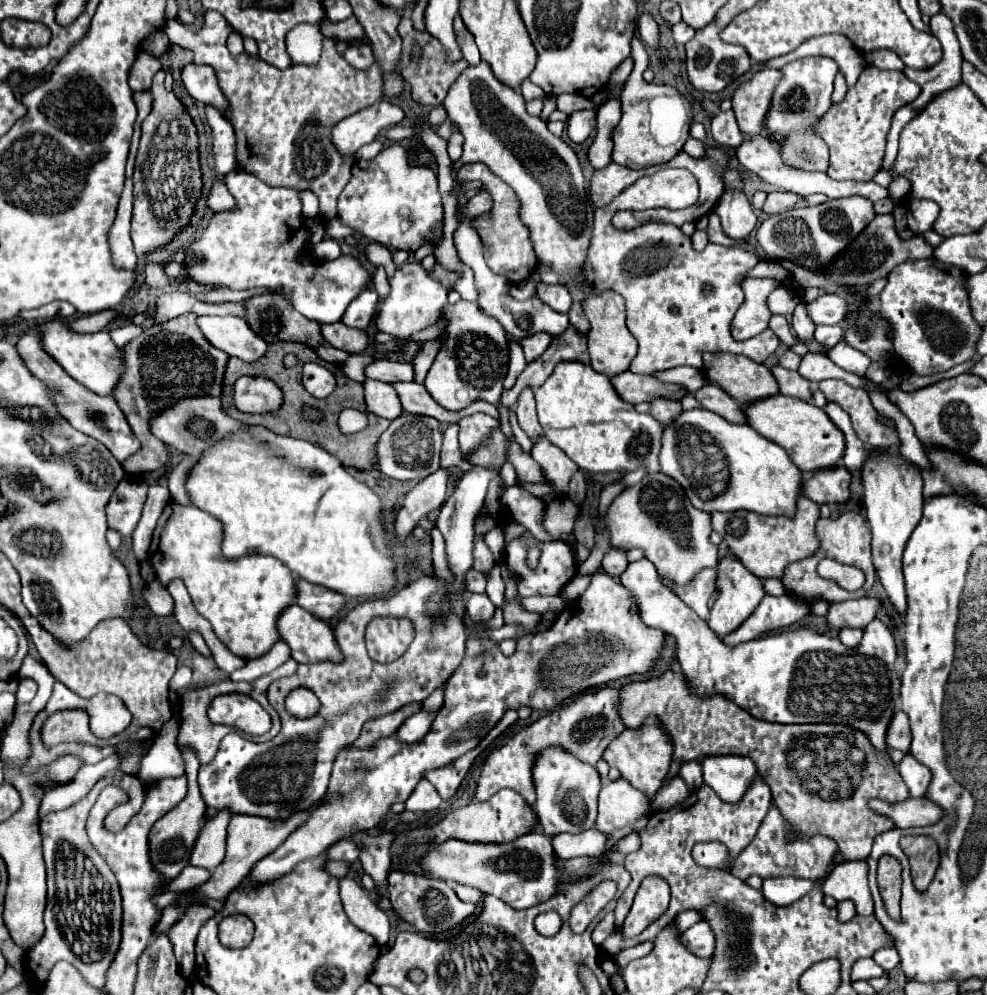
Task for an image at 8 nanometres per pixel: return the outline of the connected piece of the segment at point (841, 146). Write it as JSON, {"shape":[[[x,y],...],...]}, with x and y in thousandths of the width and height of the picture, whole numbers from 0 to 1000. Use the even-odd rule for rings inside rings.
{"shape":[[[878,65],[878,69],[870,75],[870,81],[864,85],[864,89],[858,91],[856,99],[848,106],[842,106],[834,122],[830,122],[828,126],[828,134],[836,140],[842,152],[840,178],[848,182],[882,180],[887,170],[891,170],[897,152],[897,138],[905,114],[913,106],[925,102],[929,95],[931,95],[931,85],[921,81],[915,73],[889,71],[884,69],[884,65]]]}

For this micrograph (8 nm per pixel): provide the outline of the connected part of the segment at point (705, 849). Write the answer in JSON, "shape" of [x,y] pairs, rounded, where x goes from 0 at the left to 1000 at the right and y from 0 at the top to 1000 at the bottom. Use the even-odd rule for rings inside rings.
{"shape":[[[724,845],[724,847],[706,847],[700,856],[703,865],[713,871],[737,871],[739,867],[739,857],[735,849]]]}

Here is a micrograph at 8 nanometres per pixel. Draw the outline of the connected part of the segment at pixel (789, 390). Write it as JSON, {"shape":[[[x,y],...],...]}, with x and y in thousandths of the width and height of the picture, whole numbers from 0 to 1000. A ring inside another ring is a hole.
{"shape":[[[785,367],[785,369],[781,369],[781,375],[785,377],[785,381],[789,385],[789,393],[793,397],[810,399],[810,401],[816,401],[816,403],[822,399],[822,385],[816,383],[807,373],[793,371],[793,369]]]}

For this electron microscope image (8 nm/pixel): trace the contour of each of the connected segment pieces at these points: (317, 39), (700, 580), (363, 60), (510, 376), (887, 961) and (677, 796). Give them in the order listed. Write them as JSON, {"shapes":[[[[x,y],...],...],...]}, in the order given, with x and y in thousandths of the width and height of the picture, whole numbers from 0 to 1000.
{"shapes":[[[[305,23],[291,33],[291,55],[297,65],[321,65],[327,35],[321,25]]],[[[712,572],[706,580],[706,584],[702,584],[702,588],[696,588],[694,592],[684,592],[682,588],[678,588],[702,614],[706,614],[706,618],[718,618],[718,600],[724,594],[724,586],[726,586],[726,574],[724,572]]],[[[366,39],[362,45],[358,45],[358,47],[352,47],[352,51],[350,51],[350,55],[348,55],[352,61],[354,61],[354,65],[358,65],[360,69],[372,69],[372,67],[376,67],[378,65],[378,53],[376,53],[376,45],[374,45],[374,41],[372,39]]],[[[516,339],[516,373],[514,373],[514,379],[510,383],[510,389],[512,391],[518,391],[522,387],[522,381],[524,377],[532,371],[532,357],[530,357],[530,351],[528,351],[528,345],[524,345],[522,341]]],[[[893,952],[893,954],[887,956],[884,966],[887,966],[889,970],[893,970],[897,976],[903,976],[903,974],[909,972],[909,968],[911,968],[911,958],[907,956],[907,952]]],[[[684,779],[684,781],[680,781],[680,783],[668,793],[668,797],[666,797],[664,803],[662,803],[662,811],[664,811],[664,815],[666,815],[666,813],[680,813],[680,811],[684,811],[686,807],[690,807],[692,803],[696,803],[698,797],[700,797],[700,795],[698,795],[698,791],[694,789],[694,785],[692,785],[688,779]]]]}

